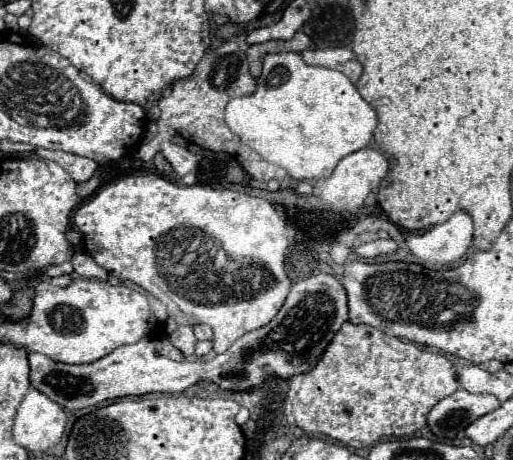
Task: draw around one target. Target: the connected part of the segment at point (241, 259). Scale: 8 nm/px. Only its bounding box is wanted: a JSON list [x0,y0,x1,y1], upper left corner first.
[74,174,290,352]

